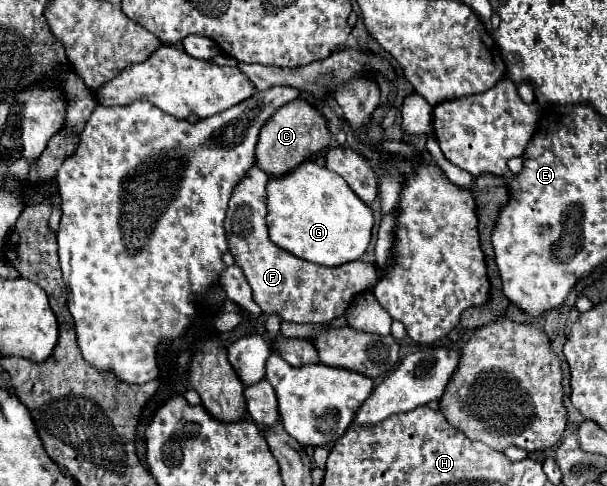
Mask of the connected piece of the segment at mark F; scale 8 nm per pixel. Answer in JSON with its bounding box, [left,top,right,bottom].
[224,165,378,323]

